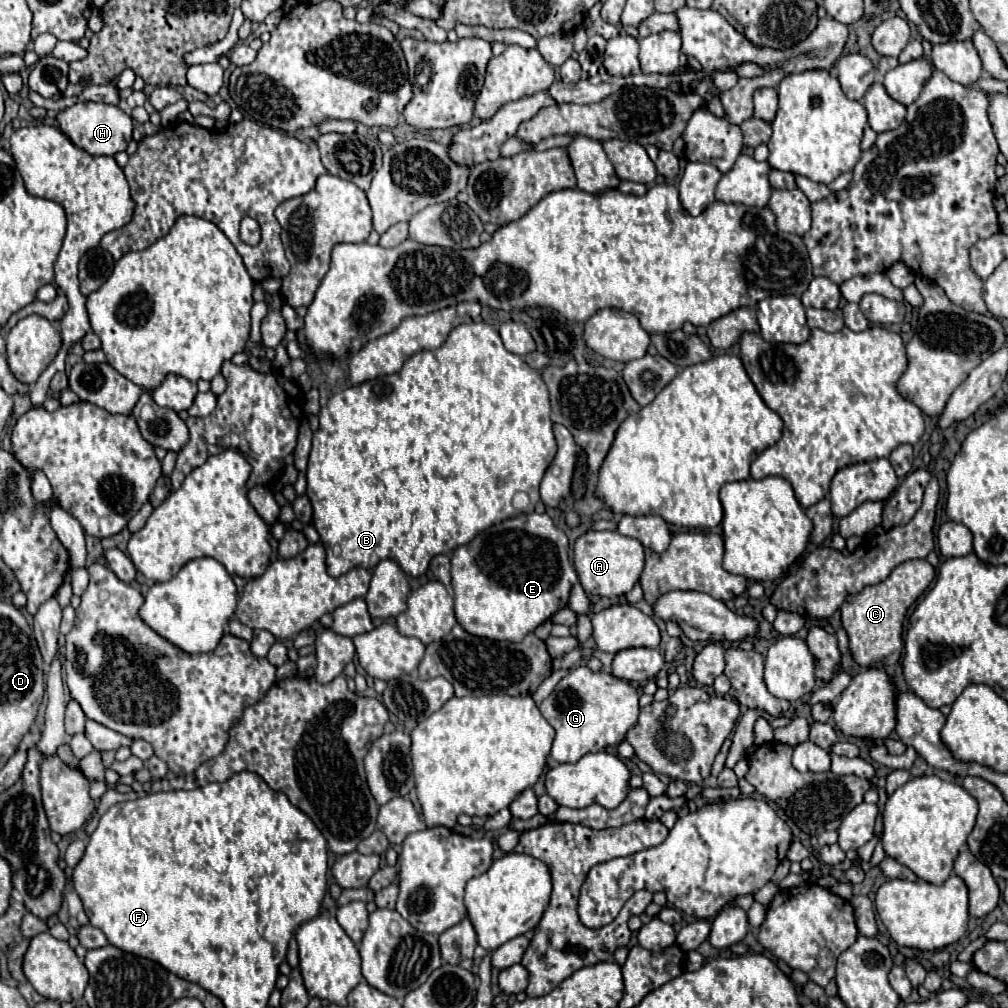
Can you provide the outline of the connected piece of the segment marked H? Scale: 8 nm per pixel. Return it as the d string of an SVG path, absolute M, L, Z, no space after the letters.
M81 102L71 108L65 108L57 116L57 120L59 120L59 128L69 136L69 140L93 156L115 156L117 152L125 152L127 144L133 140L135 120L121 106Z

